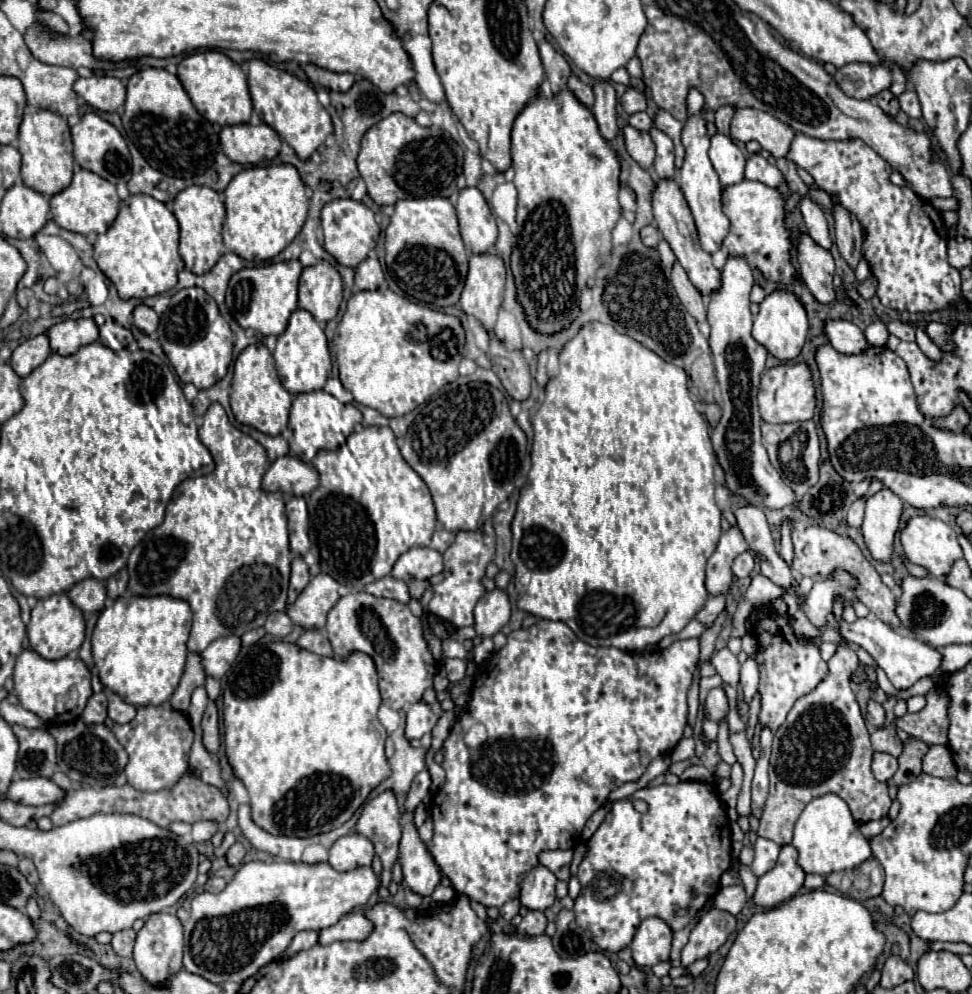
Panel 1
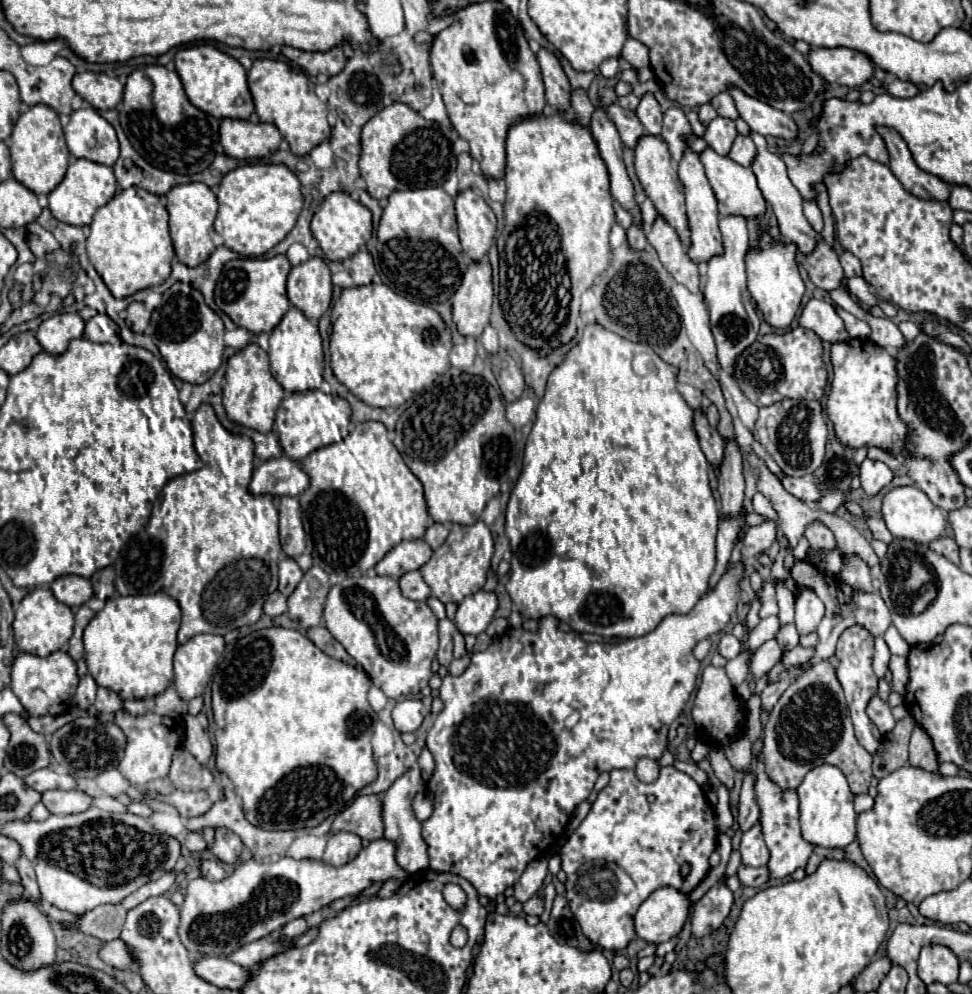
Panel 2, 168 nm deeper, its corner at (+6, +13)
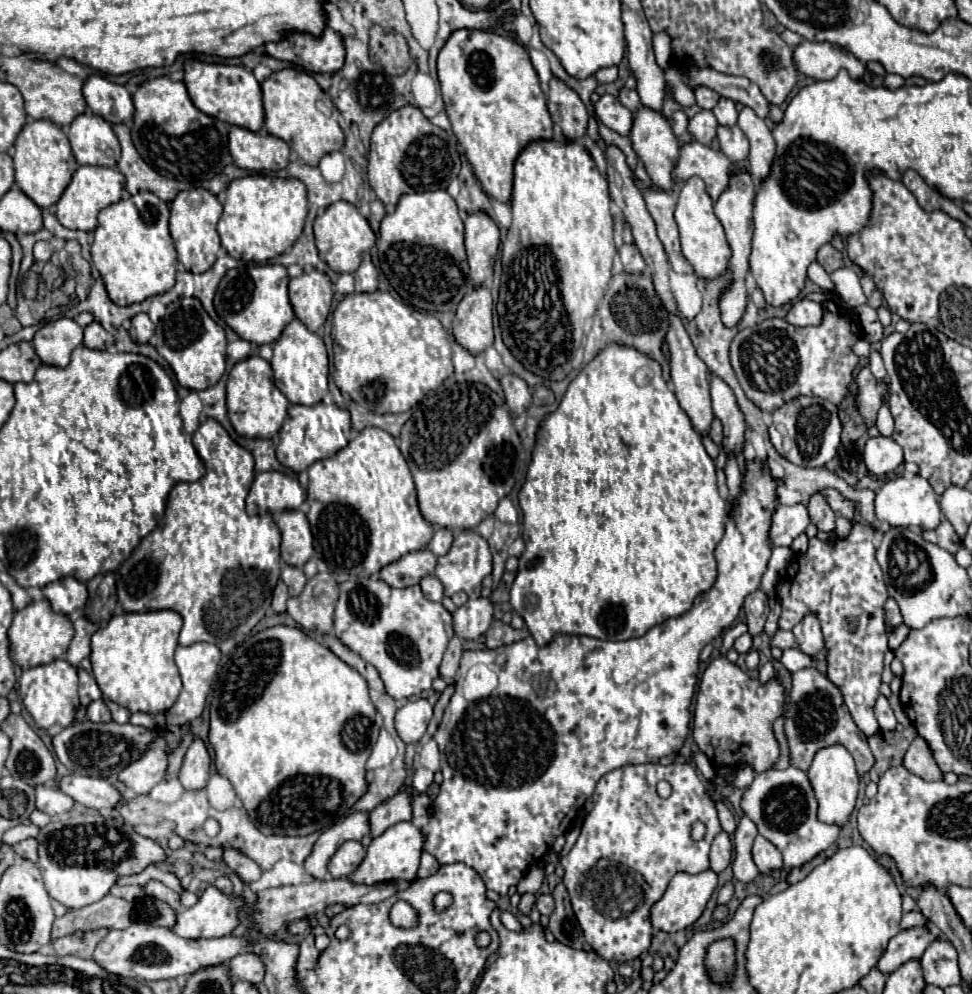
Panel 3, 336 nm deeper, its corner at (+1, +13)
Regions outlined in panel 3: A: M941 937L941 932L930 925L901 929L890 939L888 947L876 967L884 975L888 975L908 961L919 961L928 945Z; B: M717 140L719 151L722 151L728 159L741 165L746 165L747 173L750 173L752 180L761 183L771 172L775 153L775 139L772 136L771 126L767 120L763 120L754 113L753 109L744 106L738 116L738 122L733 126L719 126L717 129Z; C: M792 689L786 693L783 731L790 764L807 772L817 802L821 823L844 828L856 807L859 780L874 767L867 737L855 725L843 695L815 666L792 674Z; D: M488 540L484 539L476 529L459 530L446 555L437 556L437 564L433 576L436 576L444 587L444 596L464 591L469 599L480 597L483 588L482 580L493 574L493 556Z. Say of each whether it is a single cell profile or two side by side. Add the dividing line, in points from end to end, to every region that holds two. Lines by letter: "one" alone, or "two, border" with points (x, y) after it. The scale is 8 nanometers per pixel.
A: one
B: two, border (737, 123), (737, 126), (749, 141), (749, 150), (745, 164)
C: two, border (807, 771), (810, 761), (821, 748), (827, 745), (841, 744), (853, 759), (859, 779)
D: one

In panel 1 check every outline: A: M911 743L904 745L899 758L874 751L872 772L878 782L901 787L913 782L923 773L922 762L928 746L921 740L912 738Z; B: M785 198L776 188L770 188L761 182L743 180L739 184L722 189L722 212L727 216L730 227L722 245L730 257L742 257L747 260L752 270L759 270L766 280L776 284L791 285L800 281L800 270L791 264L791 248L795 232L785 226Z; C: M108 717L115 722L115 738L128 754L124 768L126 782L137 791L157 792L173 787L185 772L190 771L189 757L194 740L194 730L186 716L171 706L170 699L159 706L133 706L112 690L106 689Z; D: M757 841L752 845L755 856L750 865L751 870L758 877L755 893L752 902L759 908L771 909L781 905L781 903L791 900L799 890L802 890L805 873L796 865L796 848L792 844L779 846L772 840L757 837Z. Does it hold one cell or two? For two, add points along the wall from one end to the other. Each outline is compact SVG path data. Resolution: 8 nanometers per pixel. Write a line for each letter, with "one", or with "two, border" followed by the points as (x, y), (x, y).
A: two, border (898, 759), (897, 769), (893, 776), (885, 782)
B: one
C: two, border (137, 707), (136, 713), (129, 721), (115, 723)
D: two, border (782, 846), (774, 864), (758, 877)

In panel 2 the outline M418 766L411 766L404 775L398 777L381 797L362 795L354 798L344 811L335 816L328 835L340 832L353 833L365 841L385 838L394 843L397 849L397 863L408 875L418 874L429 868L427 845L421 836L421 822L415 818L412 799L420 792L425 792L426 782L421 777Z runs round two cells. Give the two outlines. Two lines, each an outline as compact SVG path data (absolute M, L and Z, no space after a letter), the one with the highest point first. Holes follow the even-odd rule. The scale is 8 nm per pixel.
M417 765L411 766L381 796L381 818L384 826L384 838L394 843L397 849L397 863L401 865L402 869L407 871L408 875L418 874L429 868L427 845L421 836L421 822L415 818L412 808L412 799L420 792L425 792L426 790L426 782L421 775L421 770Z
M376 795L357 796L344 811L335 816L328 835L348 832L369 842L384 838L381 804L381 797Z

